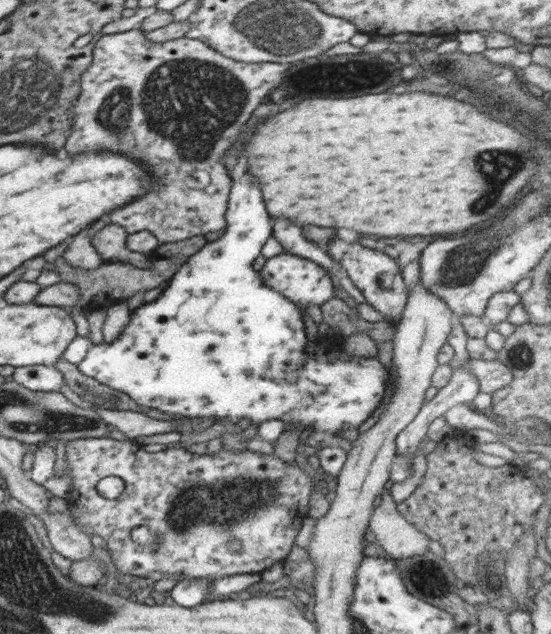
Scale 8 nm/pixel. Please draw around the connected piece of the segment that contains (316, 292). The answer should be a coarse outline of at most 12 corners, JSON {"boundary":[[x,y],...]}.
{"boundary":[[276,255],[263,284],[300,308],[336,296],[318,263]]}

